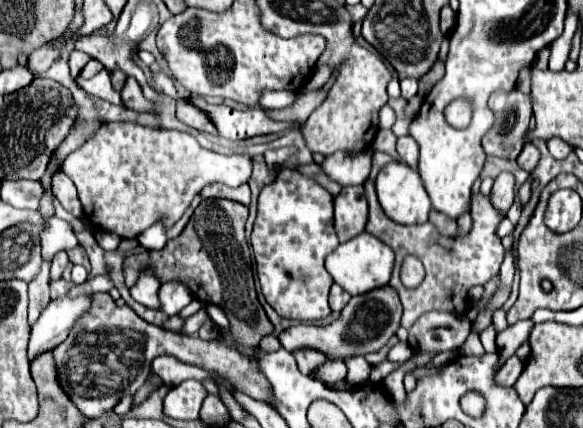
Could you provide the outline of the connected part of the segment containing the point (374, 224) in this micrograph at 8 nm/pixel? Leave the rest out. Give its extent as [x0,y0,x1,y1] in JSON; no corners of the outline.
[366,182,504,330]

